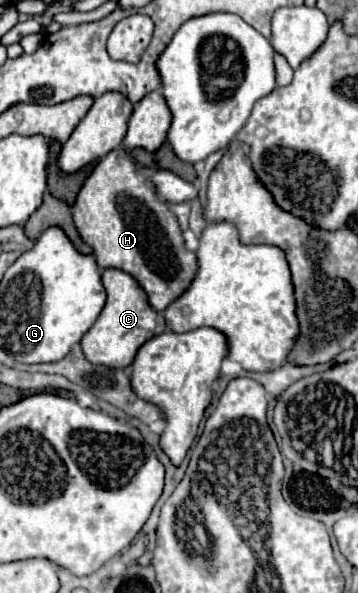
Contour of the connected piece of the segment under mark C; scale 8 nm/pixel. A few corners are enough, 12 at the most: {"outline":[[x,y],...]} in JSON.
{"outline":[[105,269],[107,303],[83,335],[95,365],[129,367],[167,329],[129,273]]}

